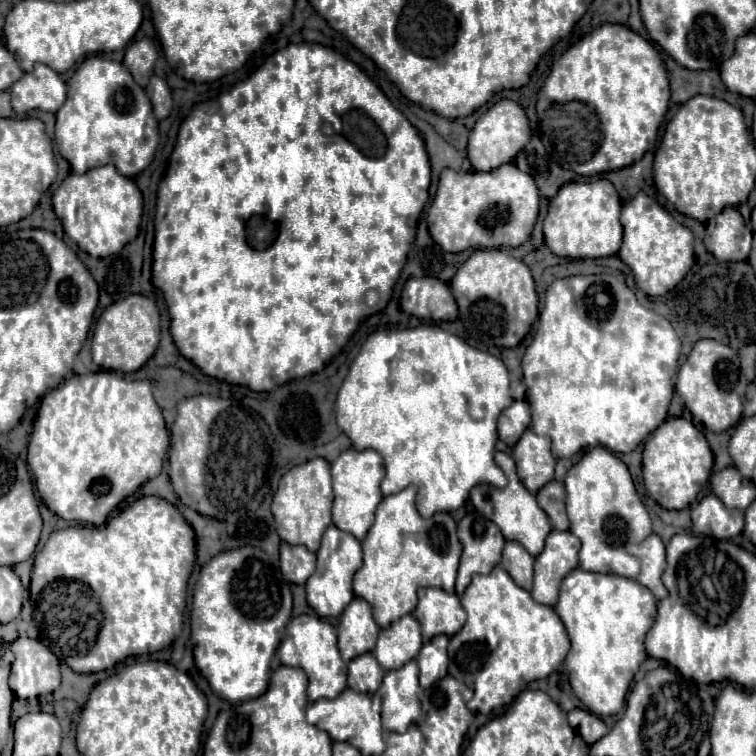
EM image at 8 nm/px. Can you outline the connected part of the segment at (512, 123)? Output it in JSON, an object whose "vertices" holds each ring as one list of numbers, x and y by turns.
{"vertices":[[504,98,496,102,486,114,482,114,478,122,474,124,470,138,468,138,468,158,474,170,488,172,504,162,512,162,516,154,528,144,528,140,530,140,530,128,528,128,528,118,522,106,516,104,514,100]]}

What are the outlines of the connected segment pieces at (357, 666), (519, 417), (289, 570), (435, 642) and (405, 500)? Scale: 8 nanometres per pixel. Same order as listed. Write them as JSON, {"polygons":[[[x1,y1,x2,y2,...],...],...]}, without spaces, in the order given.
{"polygons":[[[370,652,362,654,360,658,354,658,347,668,347,688,360,690,364,694,374,694,378,690,384,670]],[[516,400,498,417,498,438,508,446,514,446,528,426,530,426,530,406,526,400]],[[286,542,280,544,280,570,288,582,304,584,312,570,316,568,316,554,306,546,290,546]],[[440,634,440,636,434,636,428,644,422,646,416,662,418,662,418,668,420,668,420,686,422,688,428,688,432,686,432,682,438,682,440,678,444,678,448,672,448,642,450,638]],[[414,486,386,496,378,504,376,522,362,540,362,550,364,564,354,574,354,594,372,606,374,620,380,628,404,614,410,614,416,608,416,590,420,586,440,586,444,590,454,590,460,558,456,522,446,512,434,514,432,518,422,518,416,510]]]}

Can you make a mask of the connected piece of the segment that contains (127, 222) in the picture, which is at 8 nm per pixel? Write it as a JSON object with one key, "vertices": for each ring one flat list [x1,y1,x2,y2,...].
{"vertices":[[112,164,90,168,84,174,68,174,66,180,60,184,60,188,52,196,52,206,56,216,62,220,64,232,90,256,94,258,106,258,112,254,118,254,128,242,132,242,138,234,138,226,142,220,142,194,134,180,124,178]]}

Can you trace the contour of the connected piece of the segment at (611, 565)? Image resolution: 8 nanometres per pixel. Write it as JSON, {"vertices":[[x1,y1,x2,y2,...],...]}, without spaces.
{"vertices":[[598,446,598,448,584,452,582,458,566,472,564,486,566,486,566,512,572,522,570,532,576,534,582,542,580,568,590,570,590,572,608,572,608,574,620,574,626,578,636,578,636,574,640,572,640,560,636,558,636,554,628,550,632,550,648,534,652,534,652,528,650,528,650,516,642,500,636,494,628,466,618,456,614,456,610,450]]}

